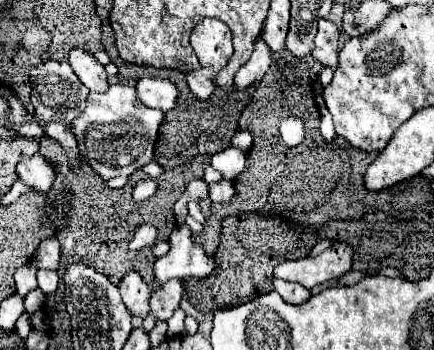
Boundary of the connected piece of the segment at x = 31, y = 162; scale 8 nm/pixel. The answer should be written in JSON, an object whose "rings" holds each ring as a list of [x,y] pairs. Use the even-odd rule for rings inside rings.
{"rings":[[[35,154],[35,156],[27,156],[23,158],[19,164],[17,164],[17,172],[19,172],[19,178],[33,186],[37,192],[49,192],[53,180],[55,180],[55,166],[45,160],[41,154]]]}

